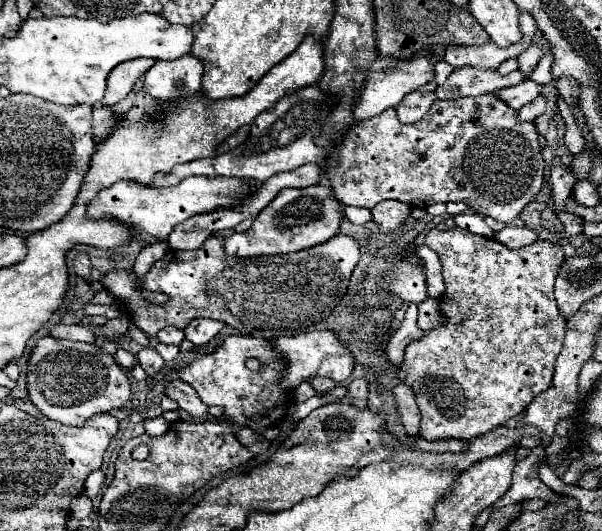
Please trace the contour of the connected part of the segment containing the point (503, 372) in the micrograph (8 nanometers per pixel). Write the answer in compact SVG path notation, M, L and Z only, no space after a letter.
M453 227L447 231L439 231L439 229L431 229L425 235L425 245L431 247L441 261L443 267L443 279L445 279L445 293L441 295L441 317L445 319L445 325L439 325L431 331L425 331L421 339L413 341L407 345L405 349L405 361L395 369L399 383L405 385L413 385L415 389L415 401L417 407L421 411L421 435L425 439L445 439L445 437L459 437L459 439L473 439L473 437L481 437L483 433L489 433L491 429L503 425L505 421L509 421L511 417L519 415L525 411L525 407L529 405L531 399L535 399L535 395L543 393L553 379L553 367L555 367L555 359L561 353L561 345L567 333L567 321L559 315L557 311L557 303L553 297L553 281L555 281L555 273L559 271L559 265L565 257L565 251L559 243L551 243L551 241L535 241L533 245L521 247L521 249L509 249L503 243L495 241L495 239L487 239L481 235L475 235L471 231L465 231L461 227Z

